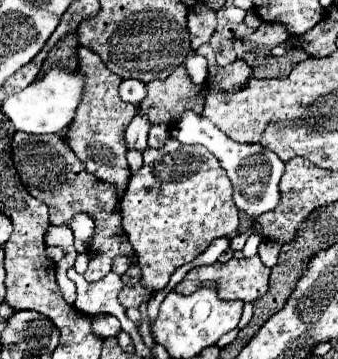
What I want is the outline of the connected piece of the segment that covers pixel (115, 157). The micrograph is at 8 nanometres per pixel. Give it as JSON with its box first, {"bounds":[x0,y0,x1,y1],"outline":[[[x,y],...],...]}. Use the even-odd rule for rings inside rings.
{"bounds":[65,46,137,198],"outline":[[[81,46],[77,56],[79,56],[79,70],[85,72],[87,76],[87,86],[85,86],[85,100],[81,100],[81,106],[77,108],[75,120],[71,122],[71,130],[65,140],[75,152],[75,156],[87,166],[87,170],[93,176],[97,176],[101,182],[113,184],[117,188],[117,198],[123,198],[131,178],[131,170],[125,158],[127,154],[125,128],[133,120],[137,106],[127,104],[119,98],[117,90],[119,90],[121,78],[113,74],[95,52]]]}

